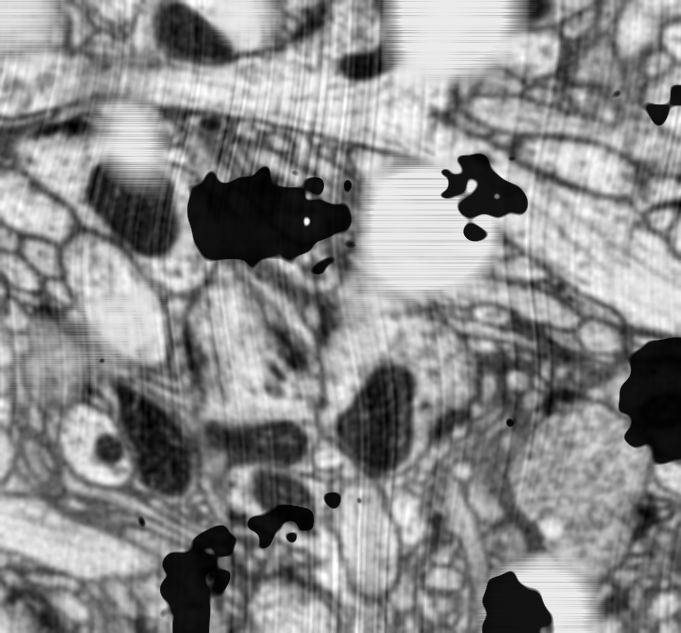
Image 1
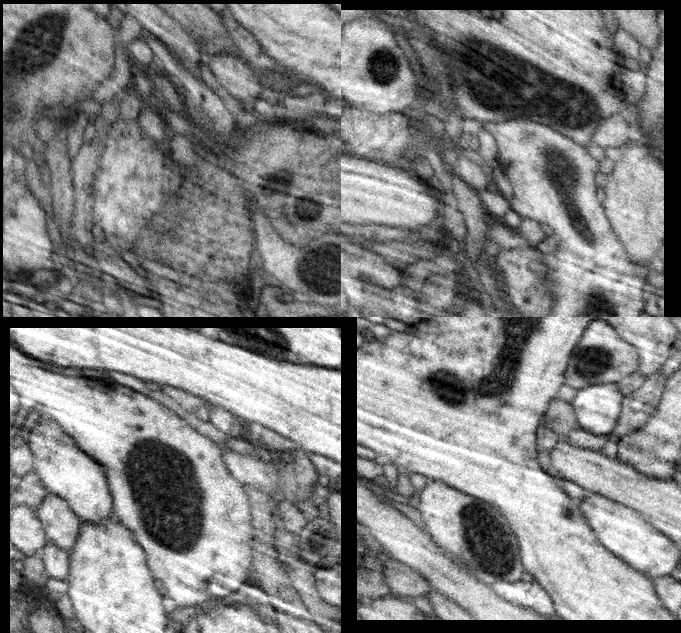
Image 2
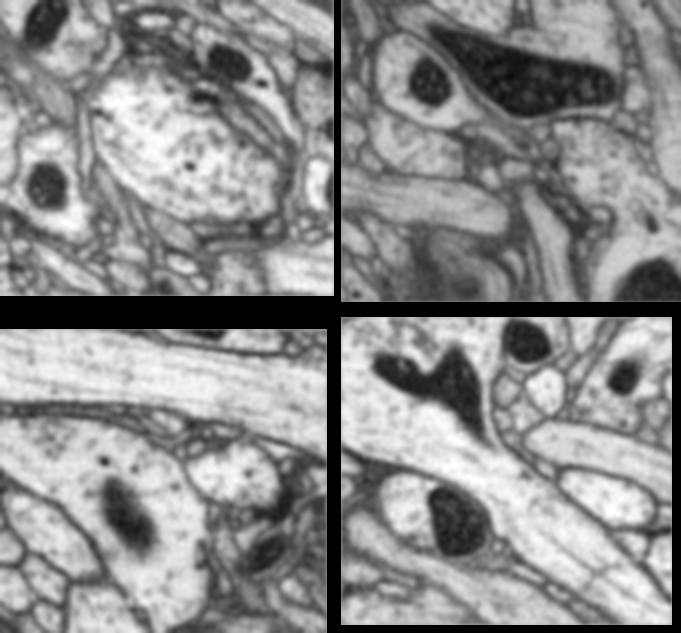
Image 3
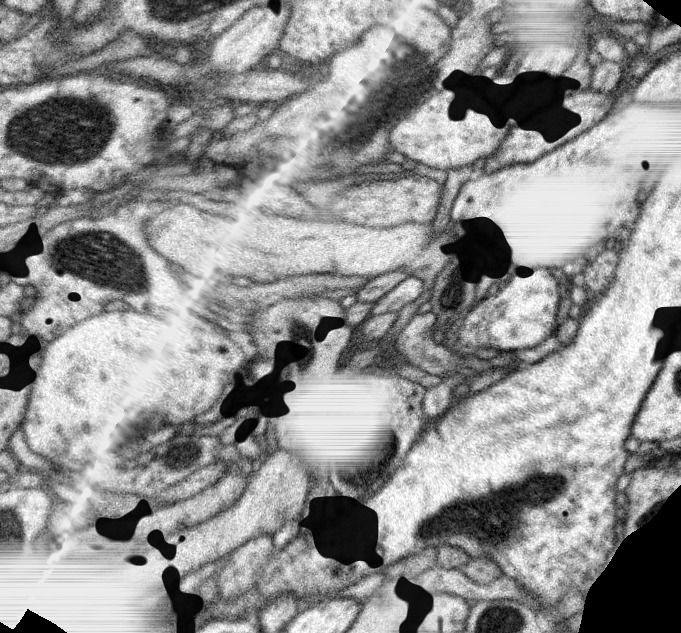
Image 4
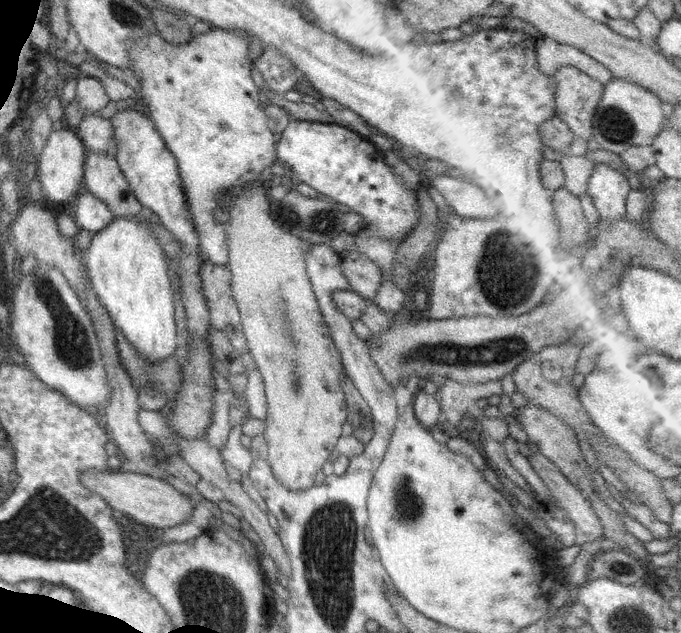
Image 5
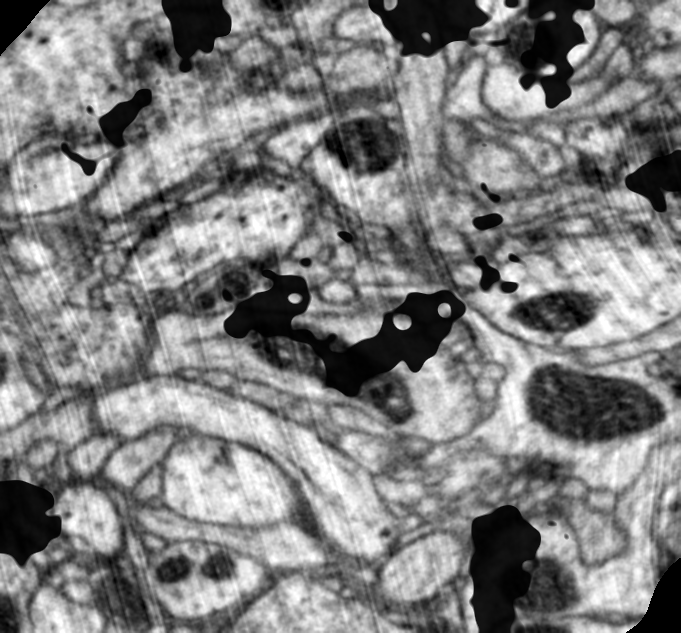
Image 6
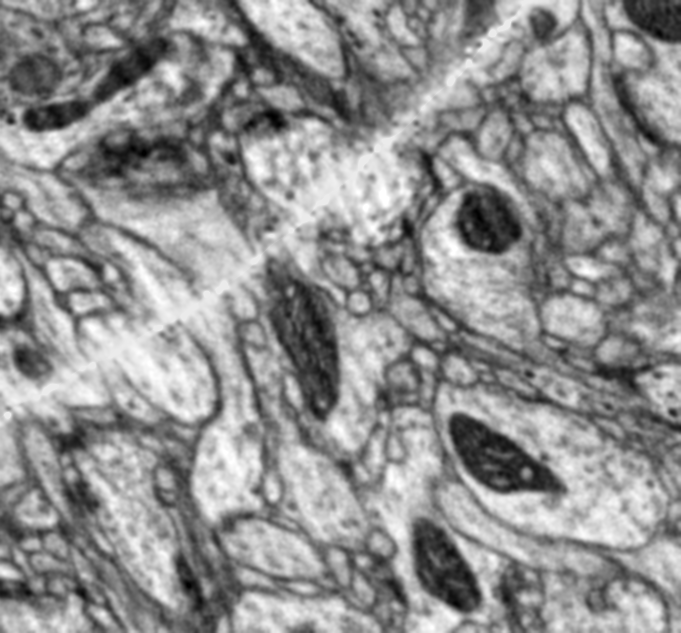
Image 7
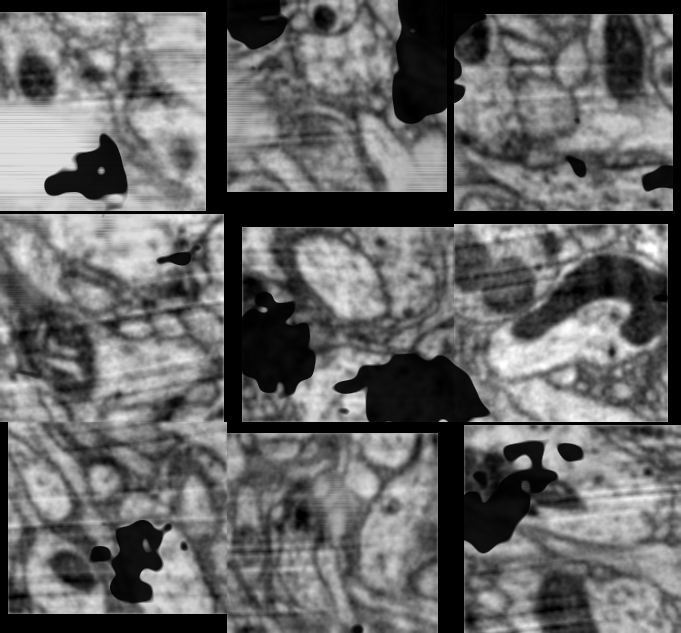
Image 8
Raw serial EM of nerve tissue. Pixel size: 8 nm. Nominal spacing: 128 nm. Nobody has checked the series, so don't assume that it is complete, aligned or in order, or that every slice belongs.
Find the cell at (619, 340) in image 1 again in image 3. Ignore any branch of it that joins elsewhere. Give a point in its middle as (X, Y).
(245, 16)

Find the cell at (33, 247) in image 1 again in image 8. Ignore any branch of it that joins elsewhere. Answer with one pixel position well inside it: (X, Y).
(104, 478)

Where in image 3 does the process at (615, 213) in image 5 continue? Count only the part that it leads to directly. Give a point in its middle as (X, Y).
(546, 387)

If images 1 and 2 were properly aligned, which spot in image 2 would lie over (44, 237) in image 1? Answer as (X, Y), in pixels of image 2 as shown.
(65, 491)

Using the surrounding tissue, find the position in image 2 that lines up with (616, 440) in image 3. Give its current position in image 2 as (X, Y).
(668, 488)

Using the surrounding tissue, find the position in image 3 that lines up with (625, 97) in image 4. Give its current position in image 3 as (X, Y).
(11, 488)

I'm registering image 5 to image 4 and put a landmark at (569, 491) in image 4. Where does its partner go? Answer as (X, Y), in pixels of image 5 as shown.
(457, 76)

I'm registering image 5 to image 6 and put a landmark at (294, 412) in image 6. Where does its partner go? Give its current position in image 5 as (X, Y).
(231, 344)

